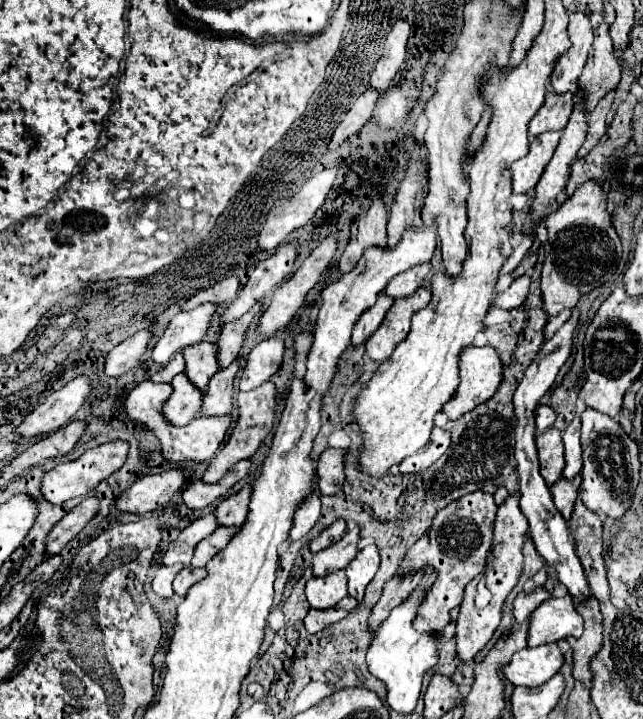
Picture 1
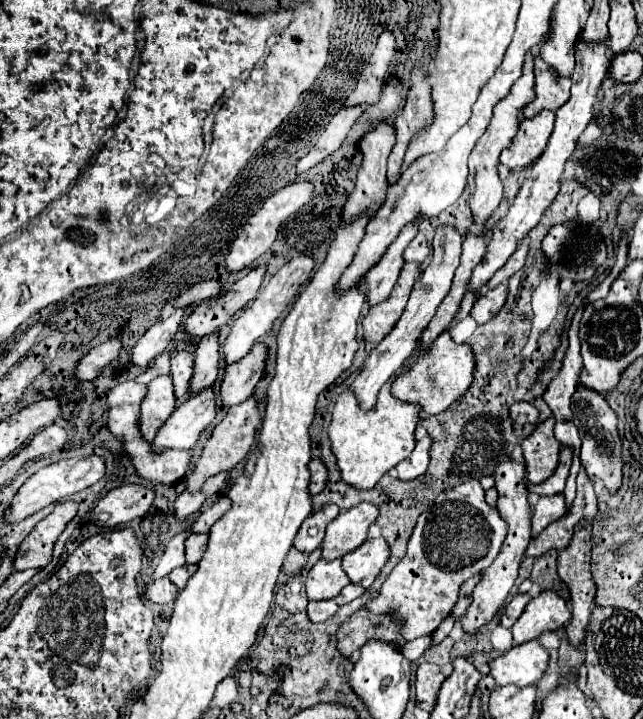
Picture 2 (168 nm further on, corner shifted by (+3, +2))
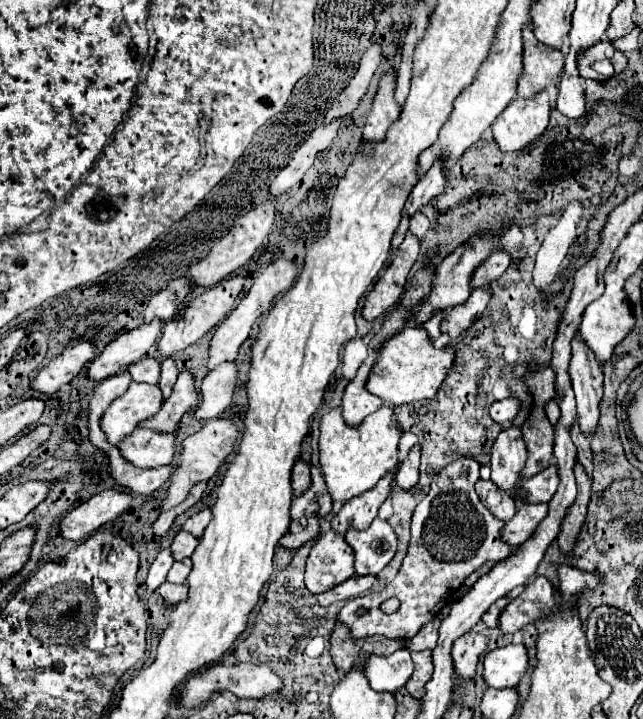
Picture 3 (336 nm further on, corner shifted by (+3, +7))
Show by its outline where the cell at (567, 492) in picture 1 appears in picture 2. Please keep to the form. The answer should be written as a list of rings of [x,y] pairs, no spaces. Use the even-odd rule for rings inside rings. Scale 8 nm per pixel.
[[[562,495],[554,497],[540,497],[534,505],[534,525],[532,525],[532,537],[536,537],[542,529],[546,529],[550,523],[558,521],[566,513],[566,503]]]

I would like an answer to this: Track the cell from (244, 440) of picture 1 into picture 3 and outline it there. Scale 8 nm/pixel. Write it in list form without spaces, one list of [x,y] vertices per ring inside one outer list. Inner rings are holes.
[[[214,418],[214,420],[208,420],[208,422],[204,422],[204,426],[196,434],[188,436],[182,442],[184,452],[180,456],[180,466],[172,474],[172,484],[168,488],[168,496],[166,496],[164,504],[162,504],[162,508],[164,510],[174,508],[176,504],[180,504],[188,496],[188,492],[190,492],[190,488],[194,484],[198,484],[202,480],[210,480],[218,472],[222,462],[234,452],[238,436],[240,436],[240,432],[238,432],[238,426],[236,426],[236,422],[232,418]]]

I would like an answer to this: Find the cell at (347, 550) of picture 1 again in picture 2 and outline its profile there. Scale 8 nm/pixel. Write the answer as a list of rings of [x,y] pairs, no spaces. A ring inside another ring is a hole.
[[[358,503],[348,511],[342,511],[326,527],[326,537],[322,543],[322,559],[334,561],[354,551],[366,541],[368,527],[376,521],[378,507],[370,503]]]

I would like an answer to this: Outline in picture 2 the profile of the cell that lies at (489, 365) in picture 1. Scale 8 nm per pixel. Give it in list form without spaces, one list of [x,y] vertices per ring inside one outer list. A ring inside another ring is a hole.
[[[440,333],[434,339],[434,345],[430,345],[430,349],[422,349],[422,353],[418,353],[418,361],[408,371],[394,379],[390,391],[394,393],[394,397],[406,403],[416,403],[426,413],[436,415],[450,407],[460,395],[464,395],[464,391],[472,383],[472,377],[474,377],[472,349],[468,345],[454,343],[448,333]]]

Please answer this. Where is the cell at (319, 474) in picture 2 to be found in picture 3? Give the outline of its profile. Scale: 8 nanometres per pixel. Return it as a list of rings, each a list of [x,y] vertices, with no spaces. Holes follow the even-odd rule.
[[[298,460],[292,468],[292,488],[294,496],[300,496],[310,488],[310,464],[304,460]]]

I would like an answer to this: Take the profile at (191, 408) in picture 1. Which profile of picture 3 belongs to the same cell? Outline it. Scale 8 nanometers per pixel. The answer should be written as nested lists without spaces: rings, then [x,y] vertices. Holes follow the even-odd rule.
[[[132,382],[126,396],[114,400],[102,416],[102,430],[106,432],[110,444],[120,444],[140,426],[140,422],[158,414],[162,402],[164,398],[158,386]]]

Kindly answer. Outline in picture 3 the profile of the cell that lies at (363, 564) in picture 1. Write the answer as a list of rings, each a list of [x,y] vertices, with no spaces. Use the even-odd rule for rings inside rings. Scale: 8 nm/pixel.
[[[374,520],[368,530],[352,530],[346,542],[354,548],[354,570],[358,576],[378,574],[396,552],[396,534],[384,520]]]

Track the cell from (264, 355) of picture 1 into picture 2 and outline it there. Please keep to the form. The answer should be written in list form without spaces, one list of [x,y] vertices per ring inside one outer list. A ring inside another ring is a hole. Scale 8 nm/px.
[[[256,343],[246,357],[226,367],[224,377],[220,381],[222,405],[238,405],[252,395],[256,383],[264,375],[264,361],[266,347],[262,343]]]

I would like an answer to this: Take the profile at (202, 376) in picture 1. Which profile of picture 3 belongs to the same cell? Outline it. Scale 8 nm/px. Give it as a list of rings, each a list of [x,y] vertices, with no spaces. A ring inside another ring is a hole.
[[[166,358],[162,362],[162,376],[160,376],[160,382],[158,386],[162,388],[162,394],[164,398],[168,398],[172,394],[172,388],[176,384],[176,378],[178,378],[178,368],[176,368],[176,362],[174,358]]]

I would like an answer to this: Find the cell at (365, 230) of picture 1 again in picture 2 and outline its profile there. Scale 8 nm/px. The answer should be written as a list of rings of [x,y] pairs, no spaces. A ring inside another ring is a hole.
[[[380,121],[374,131],[366,133],[366,135],[360,139],[360,151],[362,151],[362,155],[364,155],[364,161],[362,161],[362,167],[358,169],[356,187],[354,187],[354,191],[348,195],[348,203],[346,203],[344,213],[342,213],[342,217],[346,219],[346,223],[348,223],[352,217],[356,217],[358,213],[362,213],[362,211],[368,211],[370,217],[376,215],[376,211],[378,211],[382,199],[386,197],[386,189],[388,189],[388,185],[386,185],[386,183],[388,183],[388,181],[386,181],[386,159],[388,159],[392,147],[394,147],[394,143],[396,143],[396,129],[394,129],[390,123],[386,123],[386,121]]]

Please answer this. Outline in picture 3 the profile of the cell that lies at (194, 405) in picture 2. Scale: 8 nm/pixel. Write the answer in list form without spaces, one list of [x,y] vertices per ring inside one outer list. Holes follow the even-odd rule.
[[[138,428],[130,440],[118,444],[122,456],[130,460],[138,468],[158,468],[164,464],[172,464],[176,454],[176,438],[178,432],[158,432],[150,428]]]

